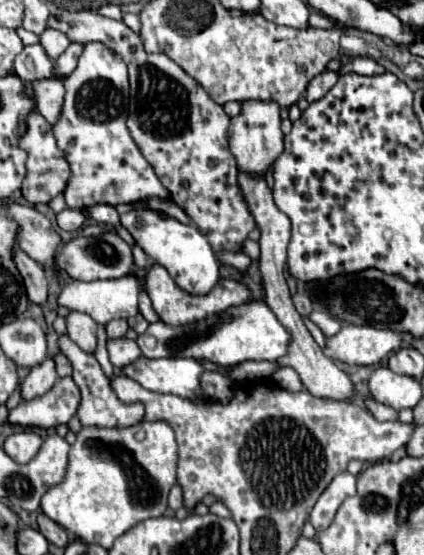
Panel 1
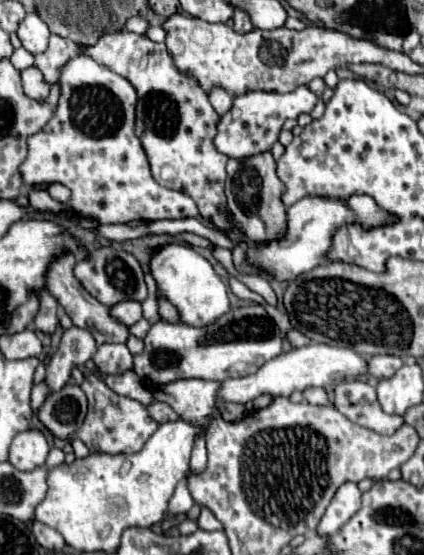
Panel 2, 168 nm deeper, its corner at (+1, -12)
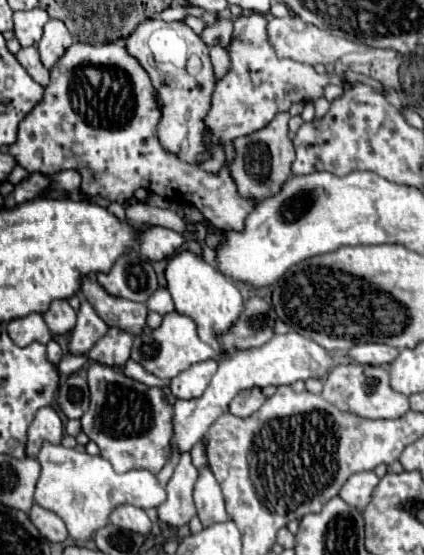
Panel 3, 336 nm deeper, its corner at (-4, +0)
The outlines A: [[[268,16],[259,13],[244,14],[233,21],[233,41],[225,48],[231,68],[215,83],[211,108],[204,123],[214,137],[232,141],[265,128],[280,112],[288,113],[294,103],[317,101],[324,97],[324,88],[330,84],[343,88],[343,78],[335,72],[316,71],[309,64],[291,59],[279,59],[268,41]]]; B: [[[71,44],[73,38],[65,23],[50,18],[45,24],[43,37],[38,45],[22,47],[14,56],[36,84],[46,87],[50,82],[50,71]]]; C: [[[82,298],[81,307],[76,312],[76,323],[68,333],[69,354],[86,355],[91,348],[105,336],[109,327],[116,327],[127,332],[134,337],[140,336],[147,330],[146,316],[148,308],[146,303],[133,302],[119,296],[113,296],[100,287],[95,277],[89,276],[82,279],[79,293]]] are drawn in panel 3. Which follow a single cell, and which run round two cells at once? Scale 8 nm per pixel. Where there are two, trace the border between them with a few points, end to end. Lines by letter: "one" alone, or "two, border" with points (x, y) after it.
A: one
B: two, border (37, 46), (40, 61), (50, 70)
C: two, border (82, 299), (86, 299), (94, 311), (110, 326)

